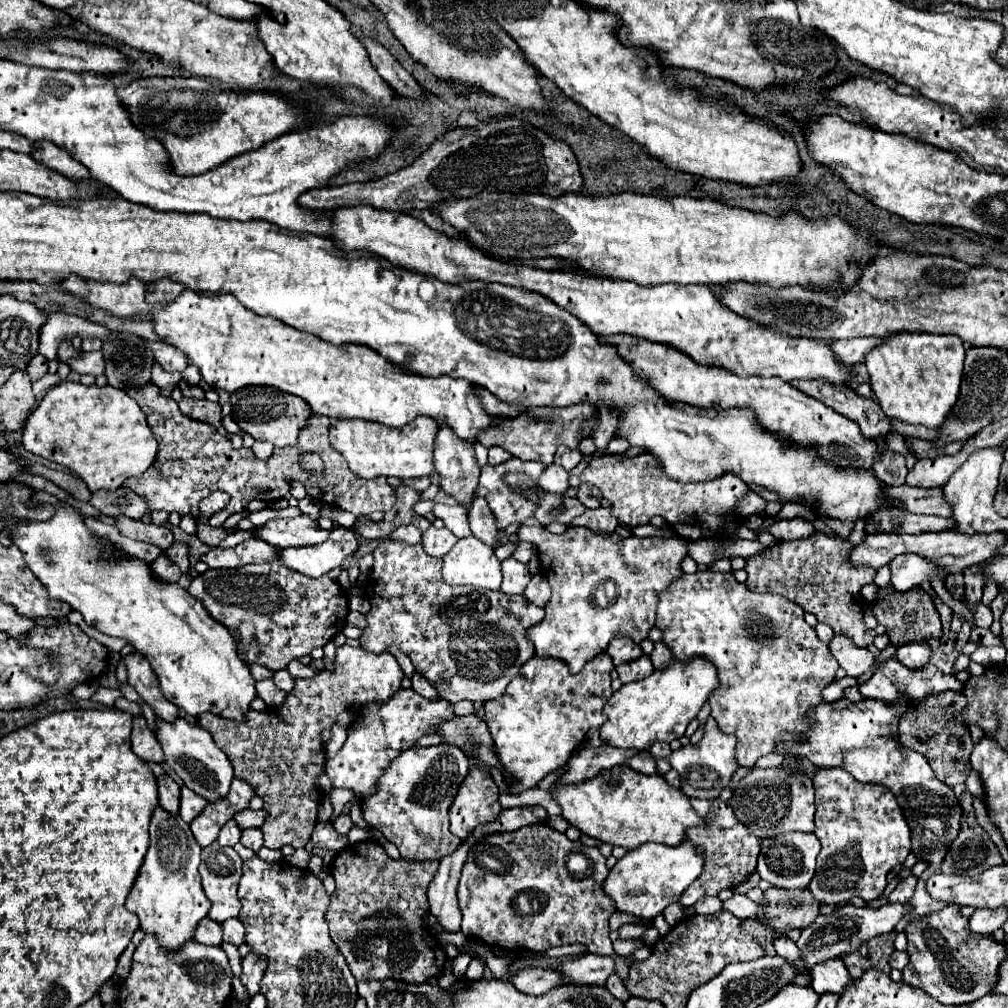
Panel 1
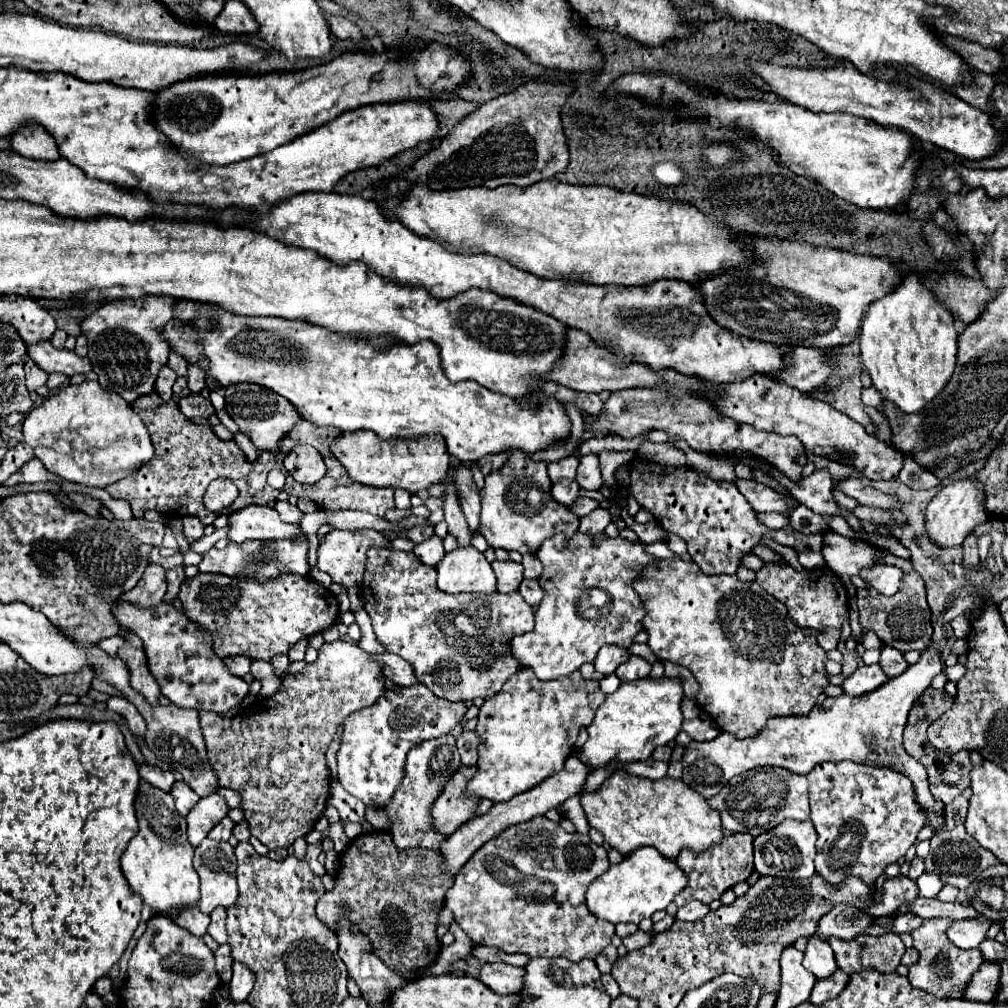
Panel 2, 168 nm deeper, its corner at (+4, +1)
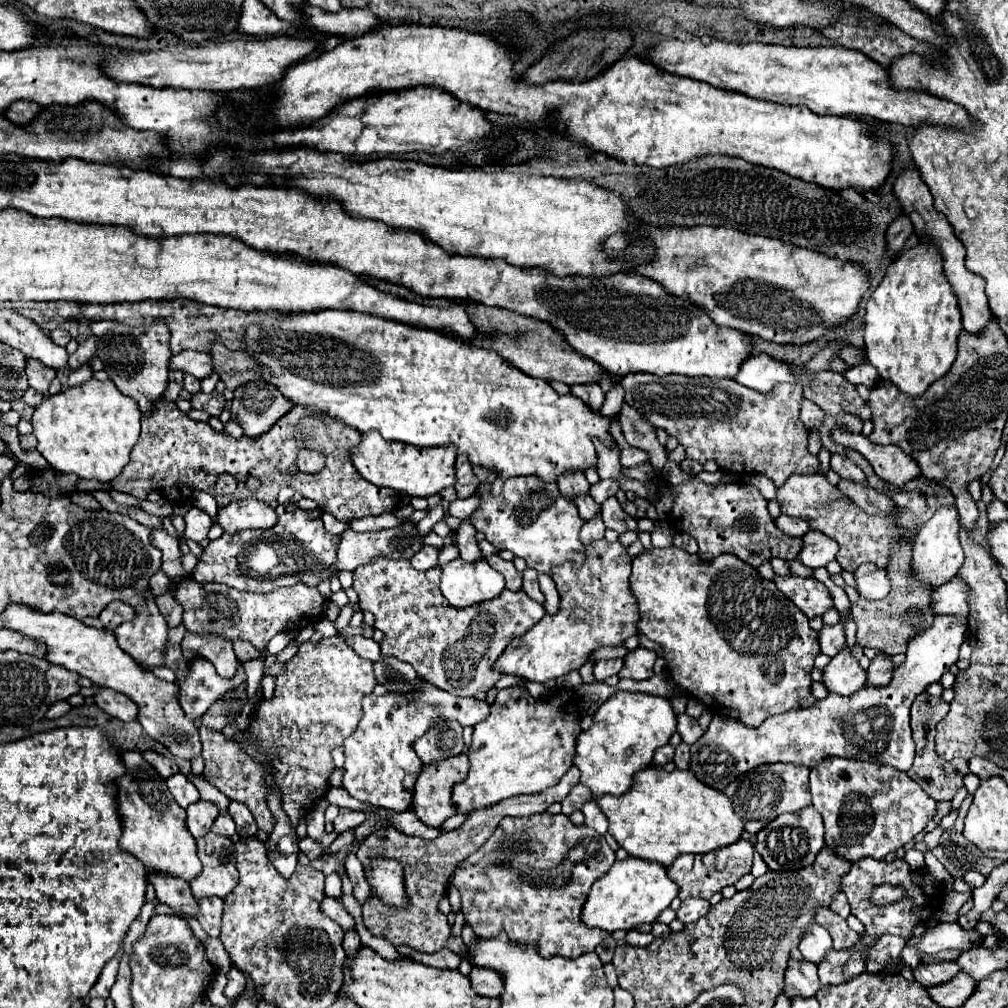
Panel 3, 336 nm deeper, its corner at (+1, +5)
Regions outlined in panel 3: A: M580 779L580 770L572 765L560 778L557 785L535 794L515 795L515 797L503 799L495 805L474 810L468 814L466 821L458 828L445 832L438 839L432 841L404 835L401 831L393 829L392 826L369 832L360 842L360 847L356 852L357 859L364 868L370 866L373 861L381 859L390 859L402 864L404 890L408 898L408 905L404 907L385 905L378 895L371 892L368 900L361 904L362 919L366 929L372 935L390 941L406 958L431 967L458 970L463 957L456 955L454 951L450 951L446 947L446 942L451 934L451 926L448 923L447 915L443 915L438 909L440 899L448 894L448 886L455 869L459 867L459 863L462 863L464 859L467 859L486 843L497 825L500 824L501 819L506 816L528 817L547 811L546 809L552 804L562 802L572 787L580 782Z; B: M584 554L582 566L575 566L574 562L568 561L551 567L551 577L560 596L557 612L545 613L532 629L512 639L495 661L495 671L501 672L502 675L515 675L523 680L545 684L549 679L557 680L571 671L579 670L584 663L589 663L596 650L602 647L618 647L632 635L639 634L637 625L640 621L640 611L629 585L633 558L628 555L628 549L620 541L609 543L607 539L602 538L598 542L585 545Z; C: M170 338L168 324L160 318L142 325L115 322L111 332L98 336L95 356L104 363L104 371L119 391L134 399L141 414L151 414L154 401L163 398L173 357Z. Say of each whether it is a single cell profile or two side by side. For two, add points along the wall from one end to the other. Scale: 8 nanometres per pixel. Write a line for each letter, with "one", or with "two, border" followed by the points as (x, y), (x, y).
A: two, border (445, 946), (431, 953), (424, 953), (408, 947), (397, 948)
B: one
C: one

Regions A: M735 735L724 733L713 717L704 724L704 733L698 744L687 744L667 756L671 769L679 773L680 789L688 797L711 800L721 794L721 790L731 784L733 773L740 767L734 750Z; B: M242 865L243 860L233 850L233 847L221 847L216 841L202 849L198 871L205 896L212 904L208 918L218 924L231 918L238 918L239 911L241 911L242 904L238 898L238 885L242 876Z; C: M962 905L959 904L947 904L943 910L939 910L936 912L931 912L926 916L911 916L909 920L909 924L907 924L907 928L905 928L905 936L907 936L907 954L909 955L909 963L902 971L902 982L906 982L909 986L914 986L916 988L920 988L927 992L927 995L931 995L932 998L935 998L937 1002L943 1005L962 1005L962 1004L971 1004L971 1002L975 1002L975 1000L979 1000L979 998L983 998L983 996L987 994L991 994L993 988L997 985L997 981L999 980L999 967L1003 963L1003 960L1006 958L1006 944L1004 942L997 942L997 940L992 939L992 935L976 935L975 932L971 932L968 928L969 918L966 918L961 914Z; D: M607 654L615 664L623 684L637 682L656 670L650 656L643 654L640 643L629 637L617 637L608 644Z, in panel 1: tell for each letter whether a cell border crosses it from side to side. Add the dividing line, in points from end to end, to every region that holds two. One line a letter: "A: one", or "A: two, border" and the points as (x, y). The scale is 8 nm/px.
A: one
B: one
C: one
D: two, border (643, 654), (629, 662), (620, 663), (617, 667)

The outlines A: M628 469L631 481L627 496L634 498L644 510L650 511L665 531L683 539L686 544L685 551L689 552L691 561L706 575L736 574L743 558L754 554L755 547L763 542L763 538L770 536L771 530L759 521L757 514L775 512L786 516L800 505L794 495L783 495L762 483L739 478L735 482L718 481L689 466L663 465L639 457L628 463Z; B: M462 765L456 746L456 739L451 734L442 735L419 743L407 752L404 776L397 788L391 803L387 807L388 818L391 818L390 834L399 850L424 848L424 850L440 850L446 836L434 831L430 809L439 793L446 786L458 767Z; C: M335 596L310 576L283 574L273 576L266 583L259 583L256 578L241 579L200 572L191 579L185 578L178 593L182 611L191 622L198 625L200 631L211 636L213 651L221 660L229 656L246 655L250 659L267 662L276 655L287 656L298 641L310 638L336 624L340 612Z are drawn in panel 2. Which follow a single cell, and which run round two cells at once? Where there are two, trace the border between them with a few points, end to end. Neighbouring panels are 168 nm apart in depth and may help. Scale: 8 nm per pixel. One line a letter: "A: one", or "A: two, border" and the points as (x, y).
A: two, border (735, 482), (734, 485), (756, 514)
B: one
C: one

